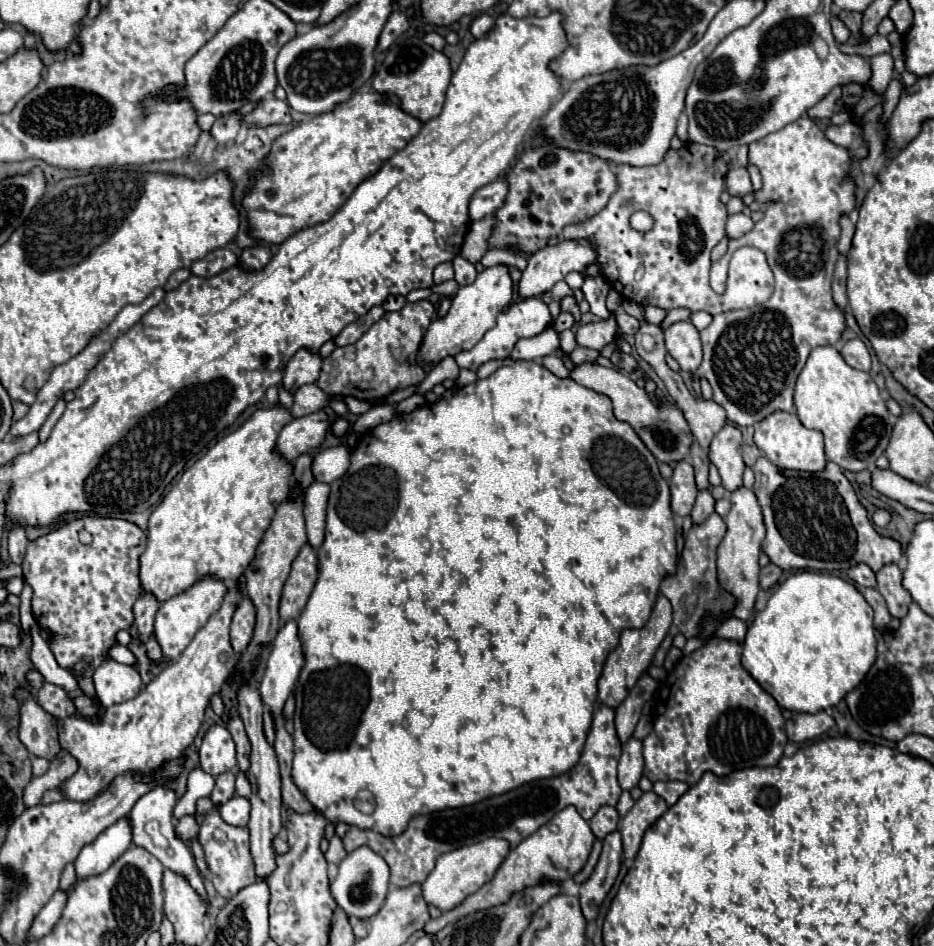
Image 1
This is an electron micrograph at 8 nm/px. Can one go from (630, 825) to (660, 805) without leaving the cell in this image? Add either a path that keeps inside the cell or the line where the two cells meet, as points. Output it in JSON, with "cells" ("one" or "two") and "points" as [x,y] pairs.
{"cells":"one","points":[[634,818]]}

